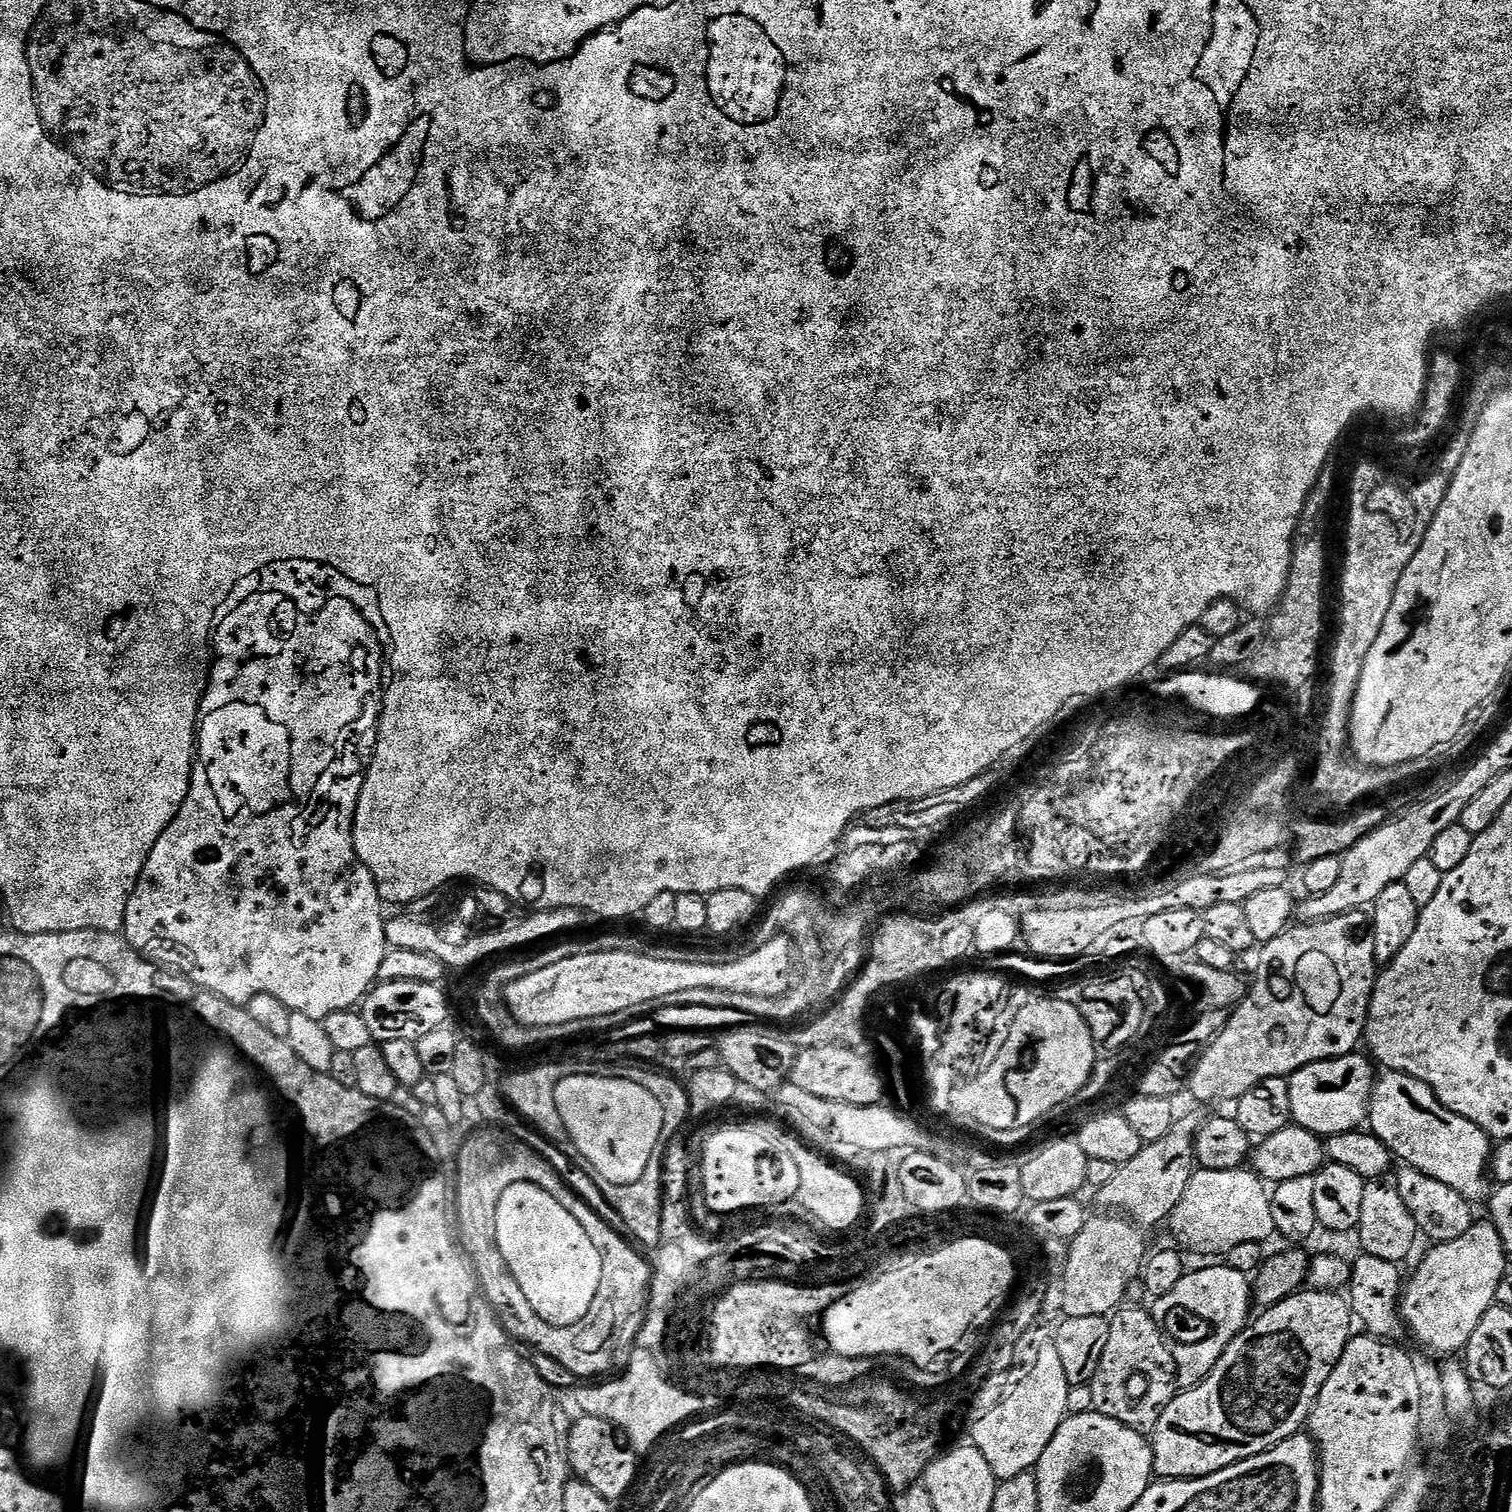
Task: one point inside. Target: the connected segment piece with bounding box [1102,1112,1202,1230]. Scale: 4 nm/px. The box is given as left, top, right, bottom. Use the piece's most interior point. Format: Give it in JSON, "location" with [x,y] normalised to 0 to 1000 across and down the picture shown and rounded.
{"location":[760,785]}

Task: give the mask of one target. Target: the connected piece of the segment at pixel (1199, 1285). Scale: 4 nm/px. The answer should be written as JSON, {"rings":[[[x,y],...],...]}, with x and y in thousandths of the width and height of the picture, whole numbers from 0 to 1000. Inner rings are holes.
{"rings":[[[804,835],[802,839],[794,839],[792,841],[788,840],[784,841],[782,848],[779,848],[779,851],[776,851],[776,853],[774,853],[774,856],[767,858],[764,860],[765,863],[761,863],[761,867],[765,874],[769,874],[769,880],[771,882],[773,887],[777,888],[774,890],[775,897],[778,899],[778,912],[781,919],[785,919],[790,918],[794,915],[798,910],[802,908],[803,903],[808,898],[808,896],[812,892],[812,888],[817,885],[819,882],[822,881],[826,875],[825,870],[825,860],[829,859],[829,854],[827,851],[827,847],[825,843],[815,839],[813,839],[812,835]],[[792,873],[794,876],[800,876],[802,878],[802,882],[796,884],[794,886],[790,886],[791,881],[788,879],[788,875]]]}

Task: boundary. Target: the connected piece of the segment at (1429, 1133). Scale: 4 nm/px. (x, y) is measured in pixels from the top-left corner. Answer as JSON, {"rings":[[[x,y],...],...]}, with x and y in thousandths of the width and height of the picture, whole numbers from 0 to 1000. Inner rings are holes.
{"rings":[[[916,708],[911,714],[906,728],[906,748],[912,753],[924,768],[937,772],[956,784],[964,787],[972,795],[985,788],[981,774],[985,772],[988,757],[975,742],[962,737],[938,713],[929,709]]]}

